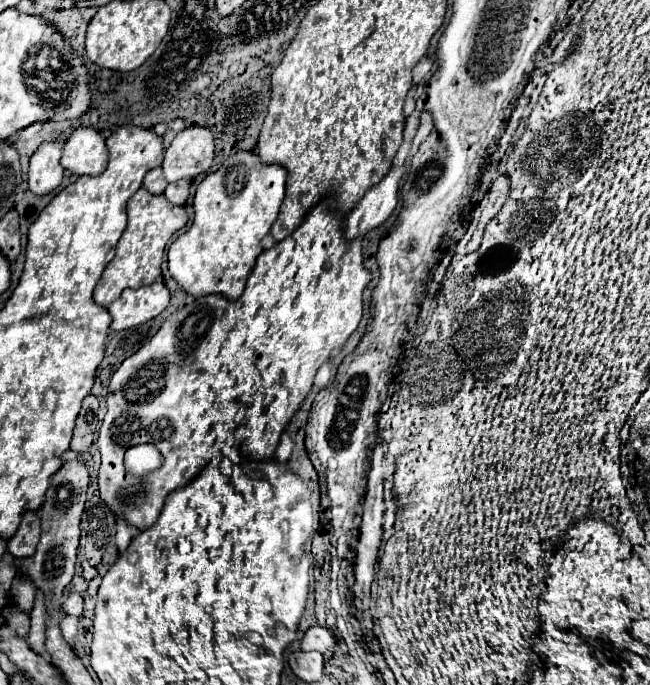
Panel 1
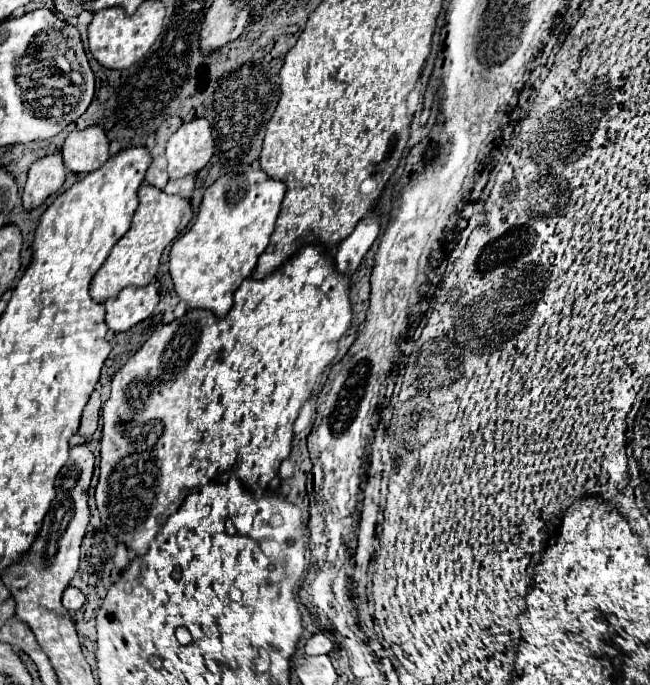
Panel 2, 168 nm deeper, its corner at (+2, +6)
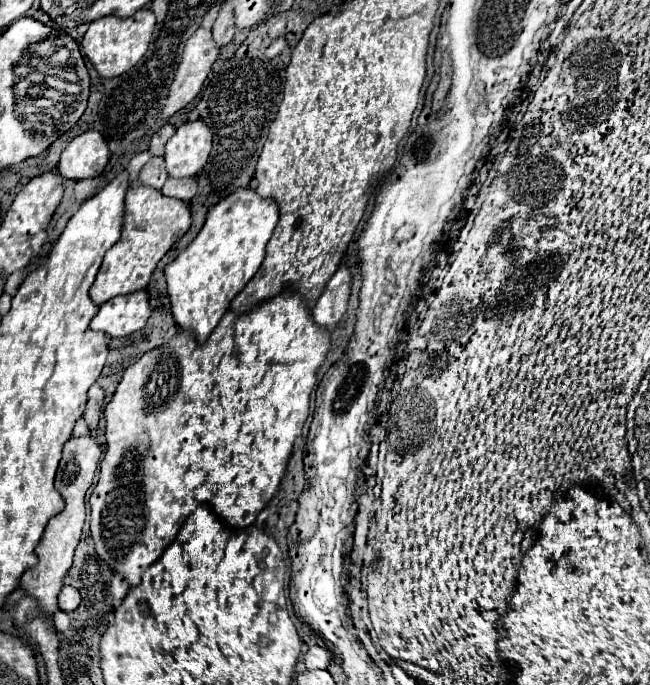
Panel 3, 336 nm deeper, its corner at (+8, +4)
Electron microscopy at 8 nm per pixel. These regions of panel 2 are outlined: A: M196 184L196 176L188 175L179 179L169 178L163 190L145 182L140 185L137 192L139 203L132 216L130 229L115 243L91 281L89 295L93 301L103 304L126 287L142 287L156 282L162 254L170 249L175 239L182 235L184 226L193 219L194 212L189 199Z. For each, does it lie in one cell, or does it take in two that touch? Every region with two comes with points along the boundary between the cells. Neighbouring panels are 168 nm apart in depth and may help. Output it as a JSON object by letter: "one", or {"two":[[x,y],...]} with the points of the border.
{"A":{"two":[[162,190],[170,194],[177,194],[188,200]]}}

